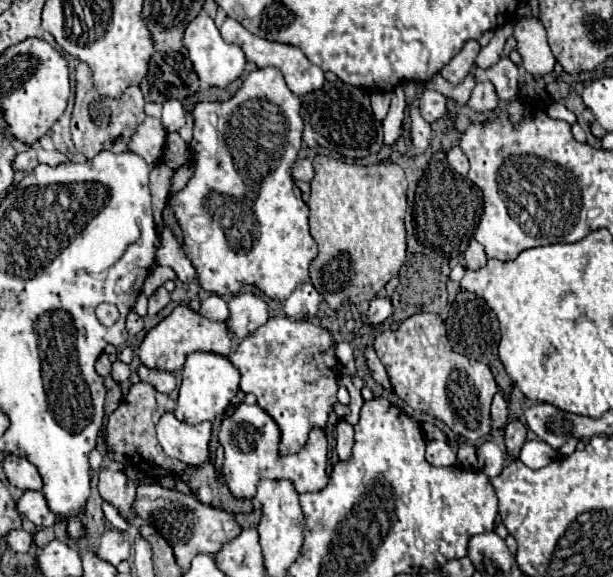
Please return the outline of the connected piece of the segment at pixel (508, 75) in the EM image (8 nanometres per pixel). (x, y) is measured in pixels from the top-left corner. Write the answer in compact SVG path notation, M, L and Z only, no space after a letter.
M503 56L491 68L473 66L471 74L473 74L477 83L482 82L482 79L493 82L493 86L495 86L495 90L499 94L499 100L511 102L511 100L517 98L517 78L519 78L519 72L517 72L517 66L507 56Z

